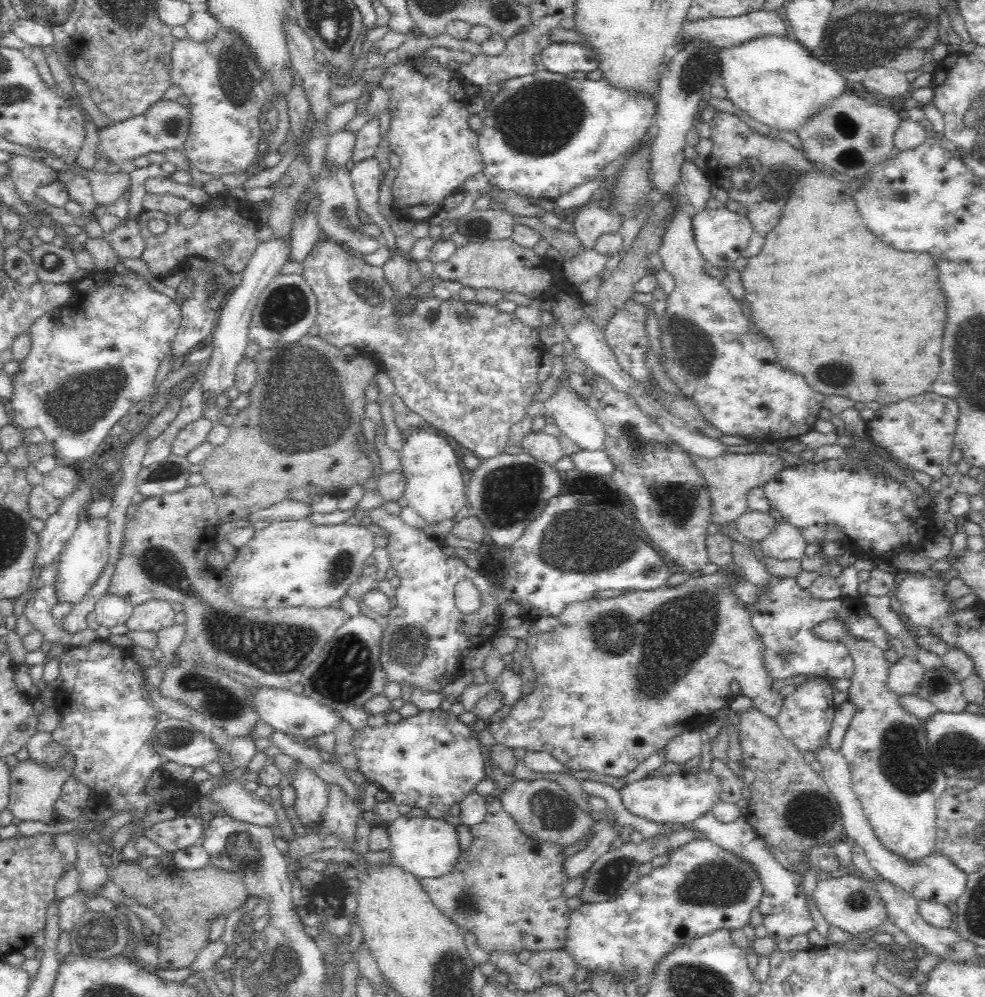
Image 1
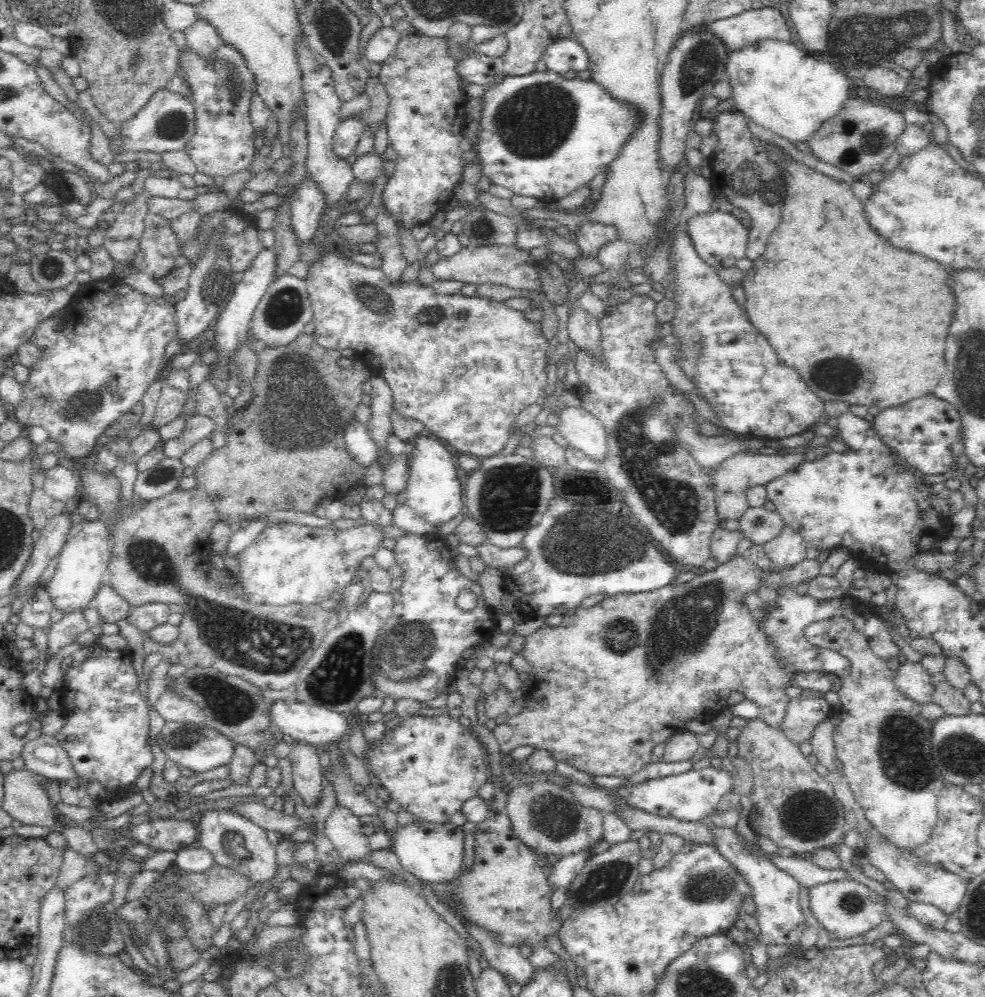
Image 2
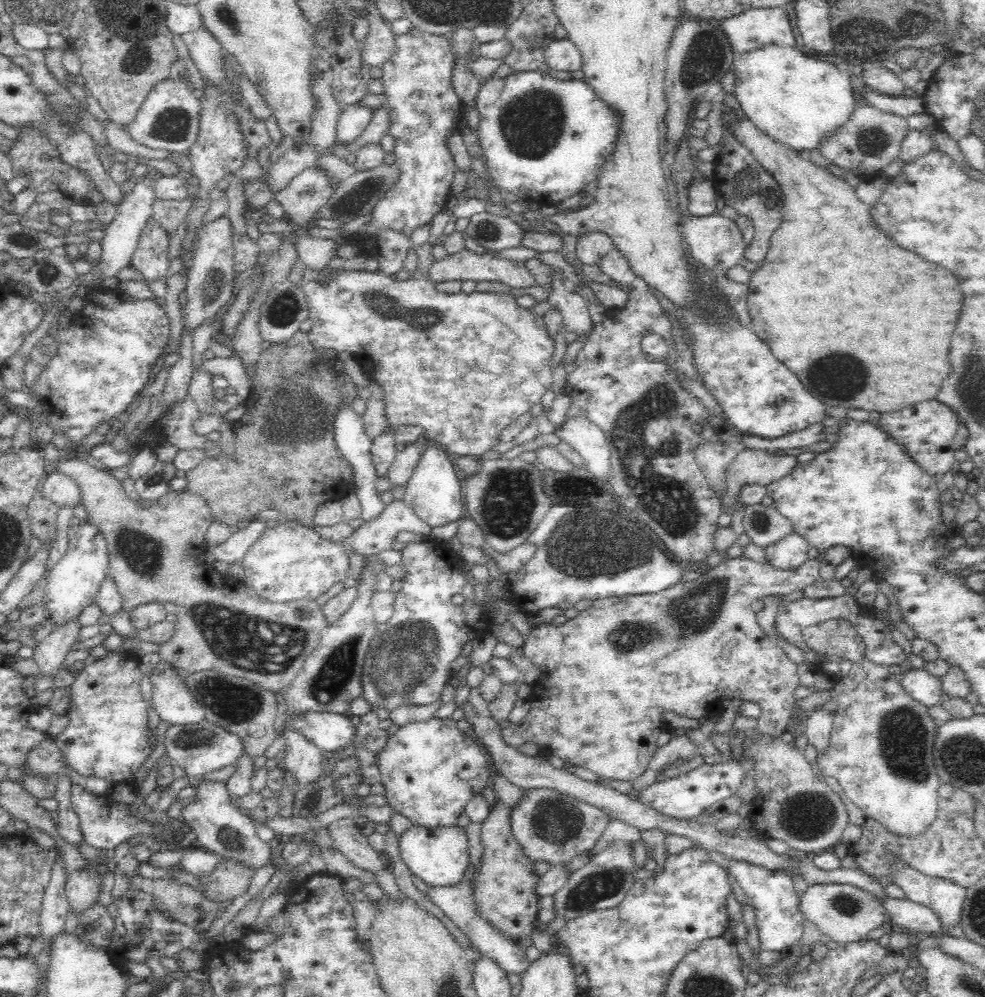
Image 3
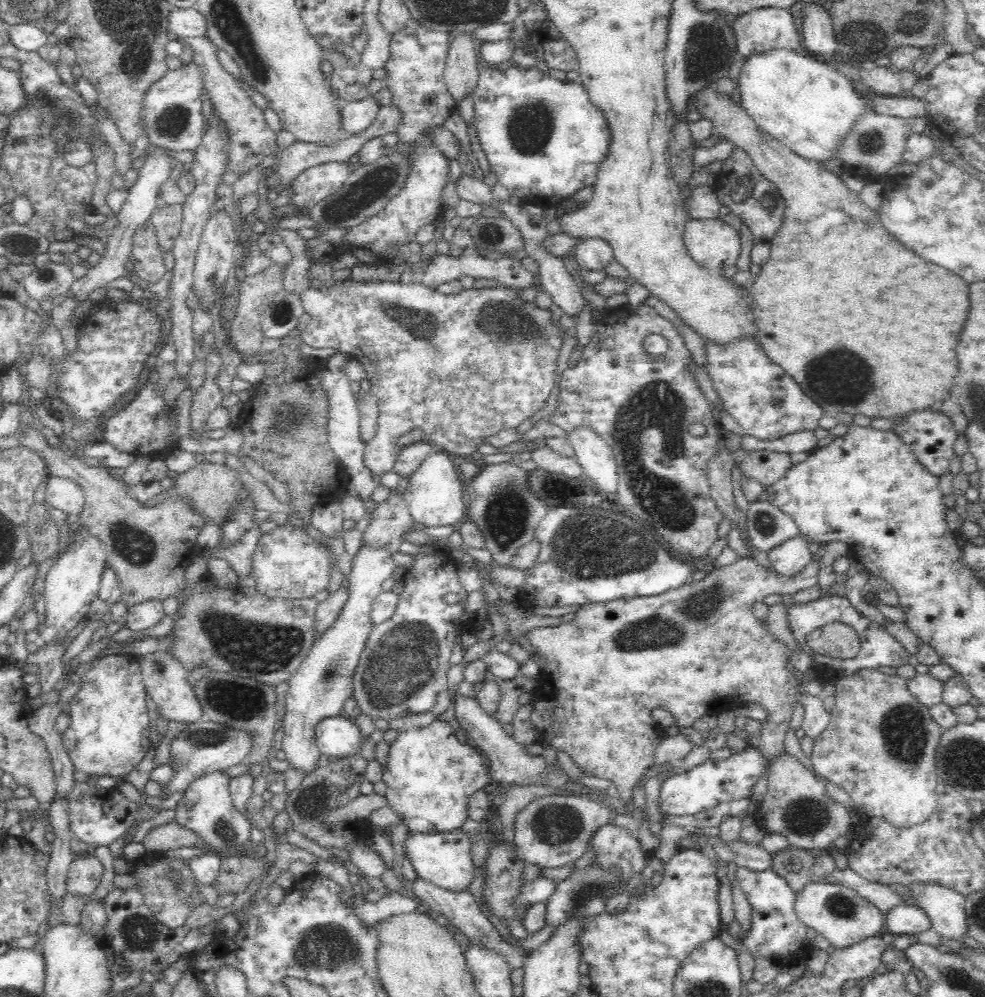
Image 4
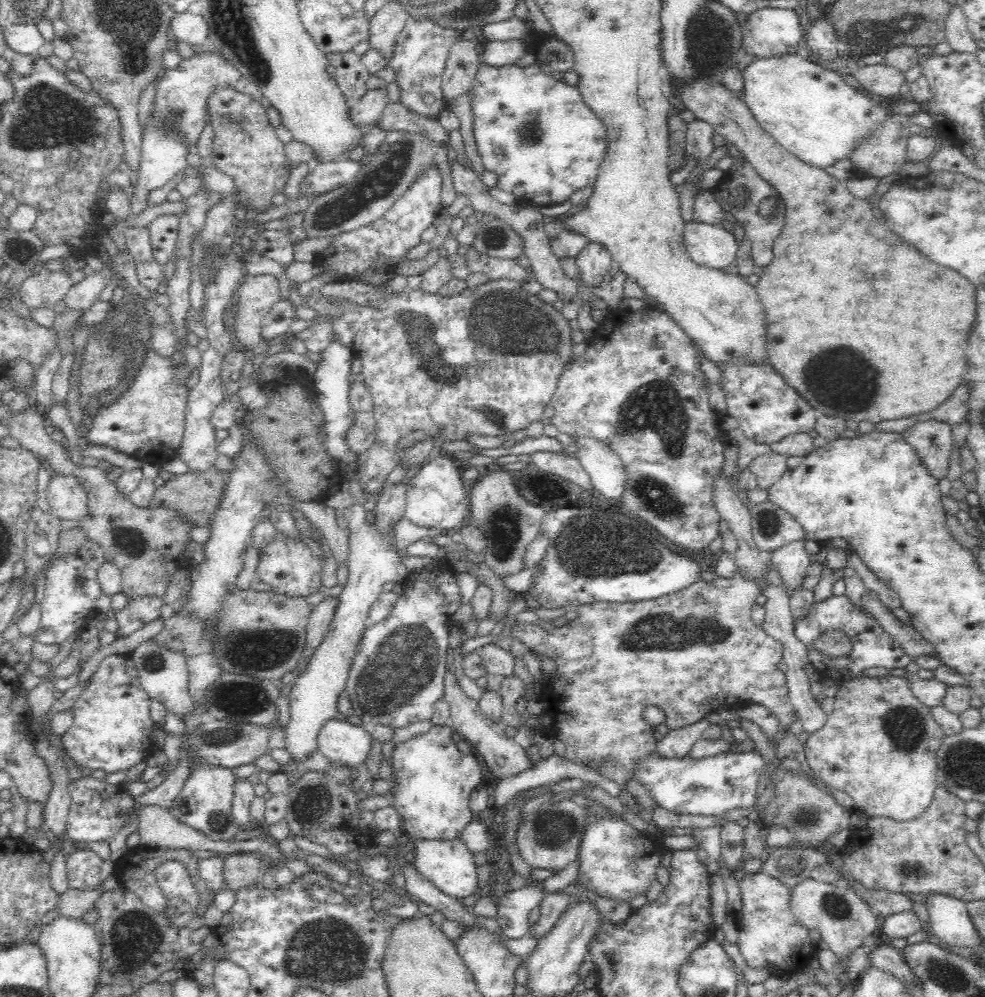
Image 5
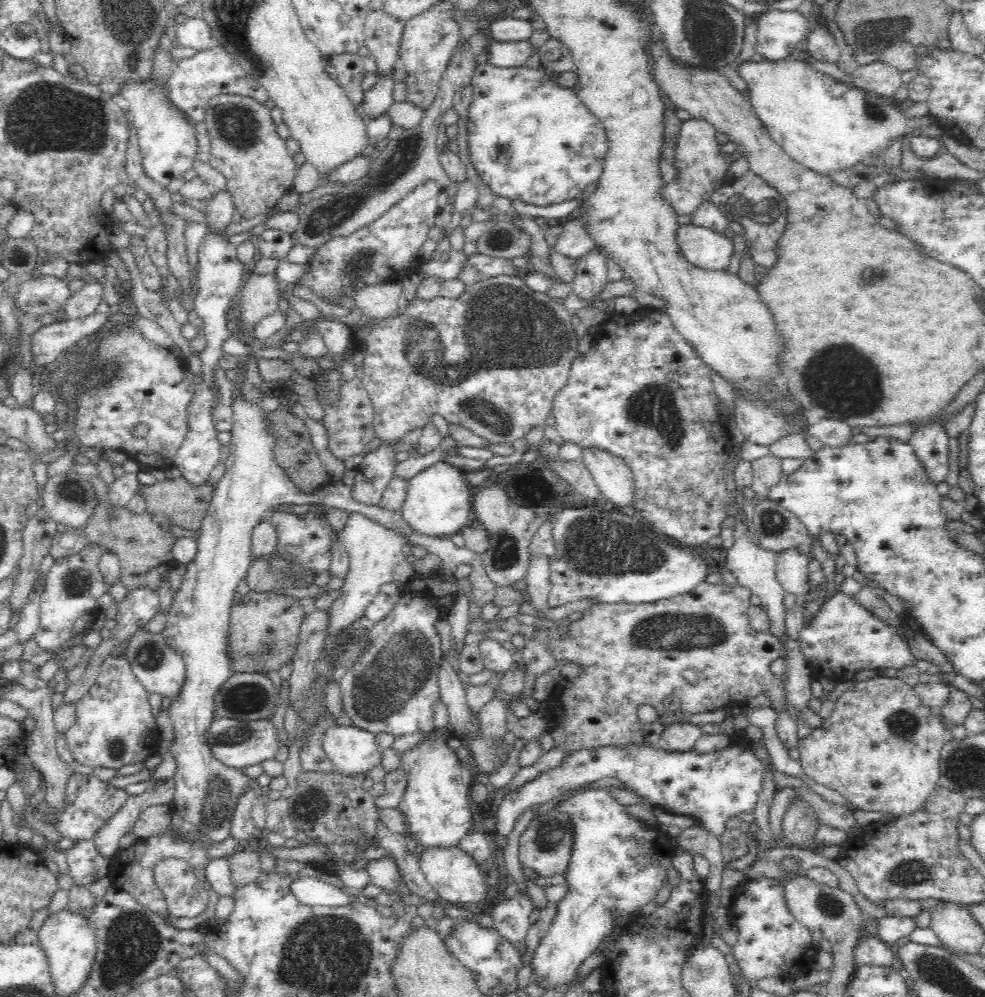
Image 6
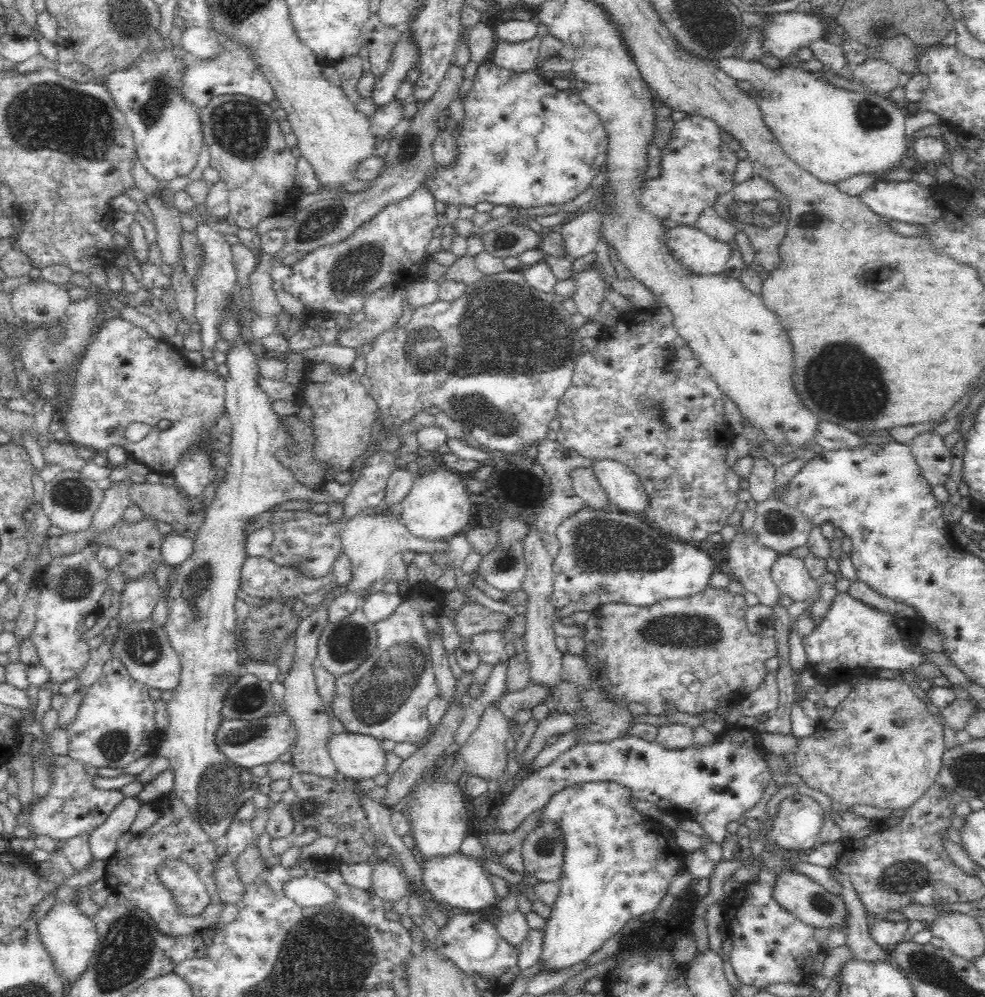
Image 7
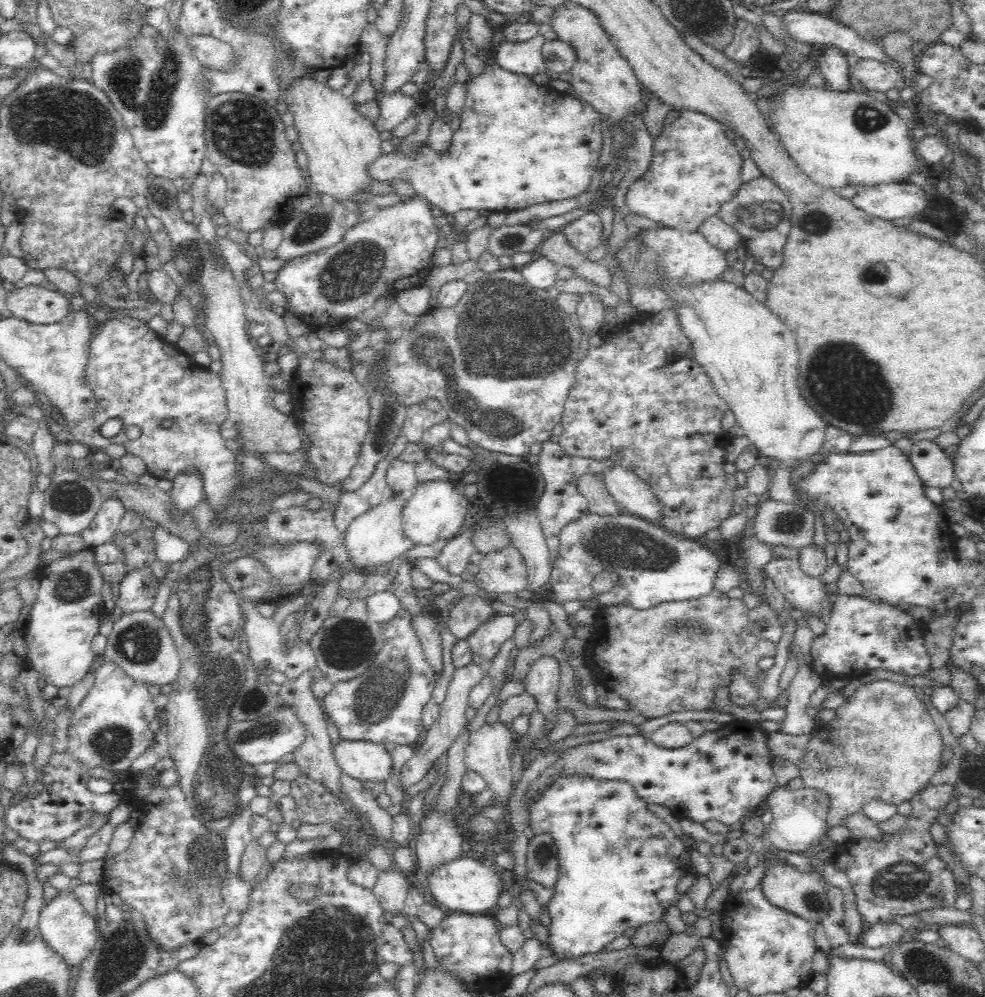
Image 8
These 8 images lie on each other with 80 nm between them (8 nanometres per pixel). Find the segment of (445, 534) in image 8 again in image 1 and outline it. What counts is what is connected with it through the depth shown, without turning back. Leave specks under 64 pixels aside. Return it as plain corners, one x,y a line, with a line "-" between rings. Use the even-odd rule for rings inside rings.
423,425
403,436
403,442
397,455
405,480
403,499
406,499
407,507
412,508
429,525
451,519
468,506
467,486
464,484
458,454
442,434

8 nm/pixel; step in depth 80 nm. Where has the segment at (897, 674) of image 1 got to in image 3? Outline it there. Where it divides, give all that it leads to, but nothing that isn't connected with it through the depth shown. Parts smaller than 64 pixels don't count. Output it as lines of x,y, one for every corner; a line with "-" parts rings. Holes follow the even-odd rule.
908,668
898,674
902,688
924,706
939,704
943,694
940,678
930,674
924,668

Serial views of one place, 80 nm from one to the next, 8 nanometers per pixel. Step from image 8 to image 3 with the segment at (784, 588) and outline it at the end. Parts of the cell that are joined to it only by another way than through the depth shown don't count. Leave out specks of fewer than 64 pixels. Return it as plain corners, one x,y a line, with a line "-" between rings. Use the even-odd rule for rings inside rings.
792,530
763,549
768,563
776,569
788,570
808,560
809,548
806,539

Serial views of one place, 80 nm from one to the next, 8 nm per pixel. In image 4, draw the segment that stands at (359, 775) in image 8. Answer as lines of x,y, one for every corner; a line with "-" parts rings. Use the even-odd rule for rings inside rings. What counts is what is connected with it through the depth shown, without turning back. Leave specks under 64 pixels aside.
342,714
319,718
313,726
313,739
321,754
331,760
360,752
364,741
358,725

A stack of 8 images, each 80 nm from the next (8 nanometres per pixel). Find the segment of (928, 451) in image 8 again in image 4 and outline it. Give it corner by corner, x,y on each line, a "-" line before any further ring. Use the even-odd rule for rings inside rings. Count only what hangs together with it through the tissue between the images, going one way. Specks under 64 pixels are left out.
939,406
920,408
920,410
906,411
903,415
896,416
900,420
892,426
892,433
909,446
913,456
917,461
934,476
944,474
950,466
950,460
954,458
954,445
957,442
958,434
954,429
954,424
946,412
940,412

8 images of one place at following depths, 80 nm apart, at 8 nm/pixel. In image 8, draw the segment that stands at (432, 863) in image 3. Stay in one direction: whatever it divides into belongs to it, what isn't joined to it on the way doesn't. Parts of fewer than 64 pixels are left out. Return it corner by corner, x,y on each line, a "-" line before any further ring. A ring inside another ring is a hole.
465,855
432,868
432,872
422,881
430,887
435,904
447,913
490,914
497,909
500,894
505,890
504,882
493,865
484,864

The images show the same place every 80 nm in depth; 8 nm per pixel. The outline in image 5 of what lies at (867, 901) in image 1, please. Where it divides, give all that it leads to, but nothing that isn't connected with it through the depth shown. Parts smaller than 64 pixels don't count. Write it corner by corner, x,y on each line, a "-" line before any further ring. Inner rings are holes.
810,878
797,885
791,893
791,910
798,923
809,929
820,930
821,939
828,943
837,957
845,957
852,949
877,936
883,924
883,916
876,914
854,891
840,885

